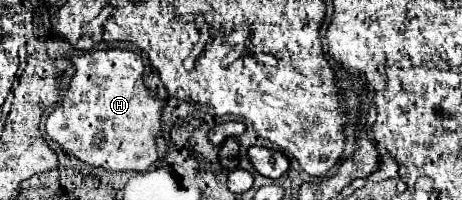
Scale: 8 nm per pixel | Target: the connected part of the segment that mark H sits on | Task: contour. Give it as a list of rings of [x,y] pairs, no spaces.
[[[107,48],[97,52],[85,52],[85,54],[69,54],[67,56],[73,62],[73,80],[69,82],[69,88],[65,90],[61,104],[49,114],[45,130],[63,150],[73,154],[77,160],[103,168],[107,172],[123,172],[123,170],[149,170],[151,164],[157,160],[157,144],[155,138],[161,130],[161,112],[163,112],[163,100],[149,92],[149,88],[143,82],[145,64],[139,52],[123,50],[123,48]]]

